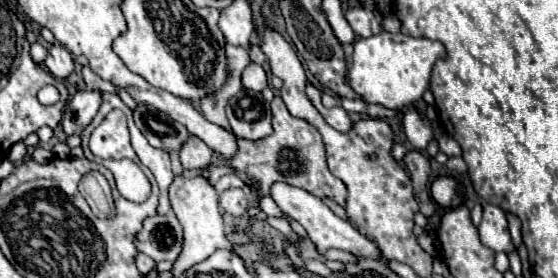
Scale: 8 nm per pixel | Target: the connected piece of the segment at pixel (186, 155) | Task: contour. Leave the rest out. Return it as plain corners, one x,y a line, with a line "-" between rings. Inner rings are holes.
189,137
181,147
181,165
183,169
205,169
211,163
211,149
197,137

